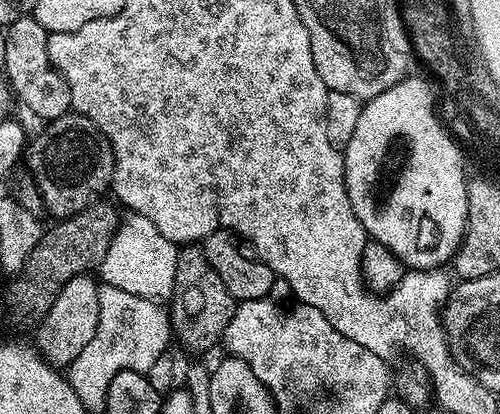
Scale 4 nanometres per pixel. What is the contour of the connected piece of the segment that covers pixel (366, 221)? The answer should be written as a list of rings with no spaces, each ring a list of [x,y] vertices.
[[[401,80],[391,90],[364,101],[355,134],[351,134],[351,142],[343,149],[347,194],[368,239],[383,242],[383,246],[413,270],[448,265],[456,254],[457,236],[461,236],[461,223],[465,221],[461,160],[457,160],[456,146],[449,144],[439,122],[433,120],[434,85],[425,80]]]

